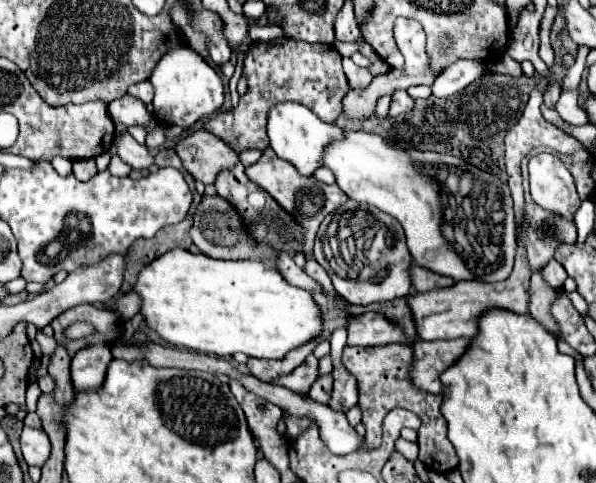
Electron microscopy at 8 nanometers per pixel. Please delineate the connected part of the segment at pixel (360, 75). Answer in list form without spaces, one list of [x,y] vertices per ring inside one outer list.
[[[343,58],[343,70],[347,74],[351,88],[363,88],[373,79],[371,72],[367,72],[367,68],[359,68],[351,58]]]

